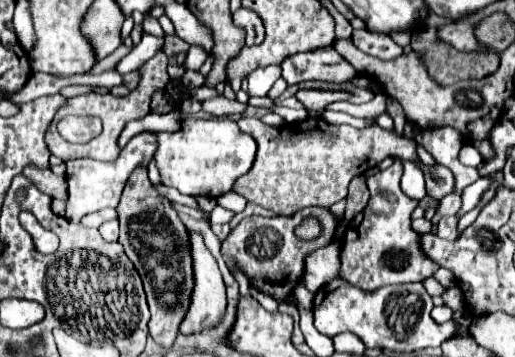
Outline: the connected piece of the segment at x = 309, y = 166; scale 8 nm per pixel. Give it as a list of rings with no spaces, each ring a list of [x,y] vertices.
[[[309,116],[299,124],[279,128],[265,126],[257,118],[241,118],[239,128],[257,142],[257,156],[247,174],[237,178],[233,190],[247,202],[273,210],[275,214],[295,214],[305,206],[331,206],[347,196],[351,178],[375,168],[387,156],[417,160],[417,142],[409,136],[397,136],[379,124],[353,128],[349,124],[329,124],[323,118]]]

